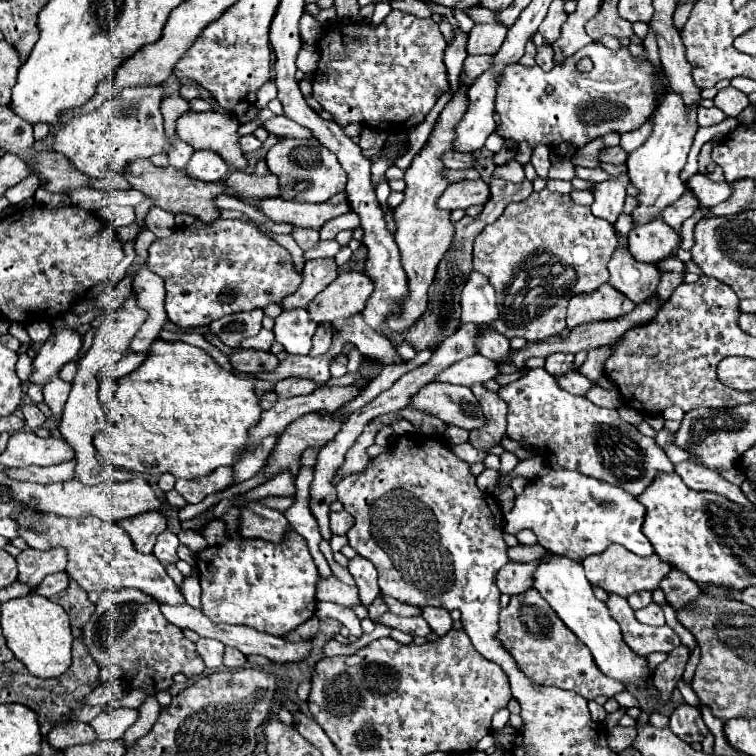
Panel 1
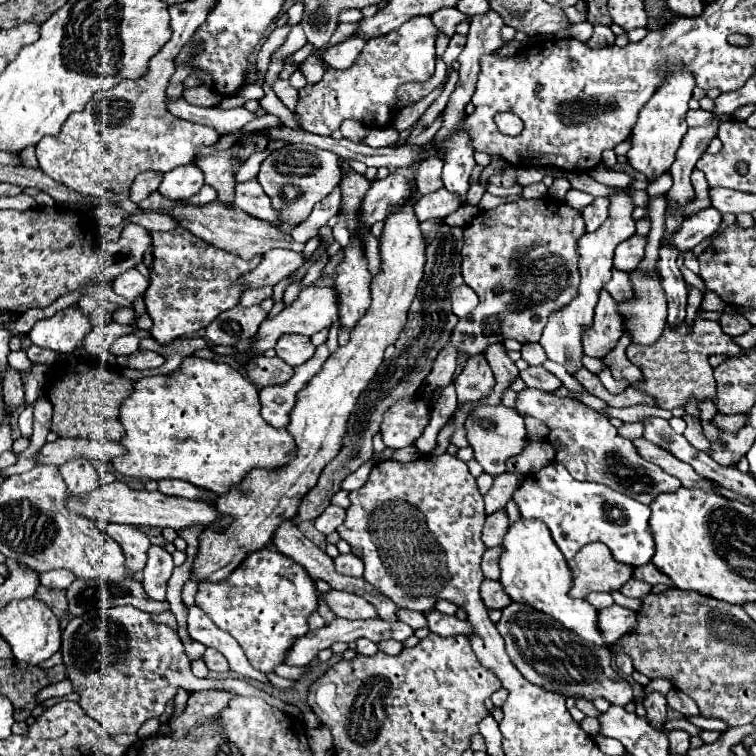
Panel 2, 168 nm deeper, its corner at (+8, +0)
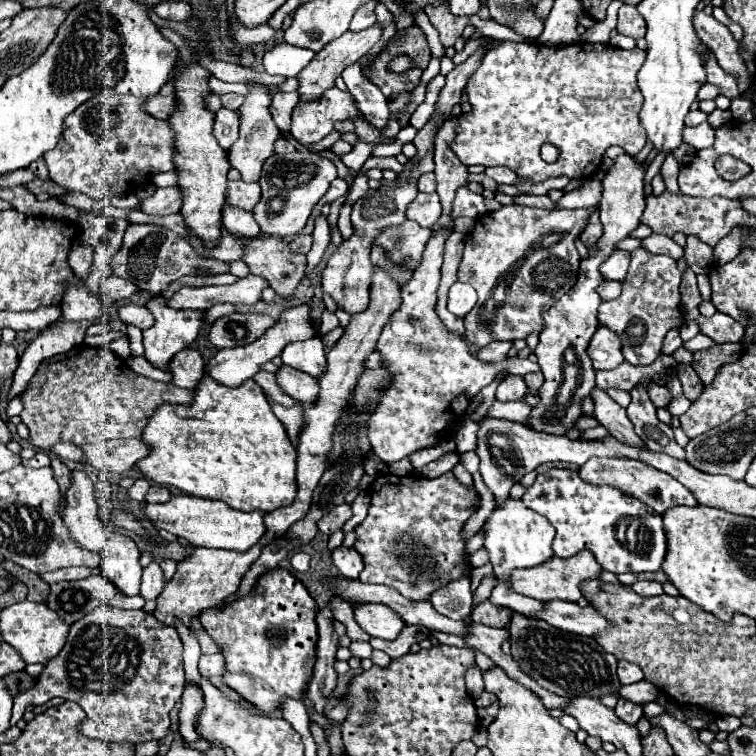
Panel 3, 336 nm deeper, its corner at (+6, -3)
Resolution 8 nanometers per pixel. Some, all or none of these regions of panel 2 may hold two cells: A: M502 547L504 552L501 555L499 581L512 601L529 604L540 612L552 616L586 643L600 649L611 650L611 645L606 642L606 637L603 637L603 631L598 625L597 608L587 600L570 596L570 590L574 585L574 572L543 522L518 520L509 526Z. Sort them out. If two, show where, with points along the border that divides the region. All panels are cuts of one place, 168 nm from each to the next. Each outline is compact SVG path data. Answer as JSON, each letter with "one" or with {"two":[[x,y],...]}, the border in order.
{"A":"one"}

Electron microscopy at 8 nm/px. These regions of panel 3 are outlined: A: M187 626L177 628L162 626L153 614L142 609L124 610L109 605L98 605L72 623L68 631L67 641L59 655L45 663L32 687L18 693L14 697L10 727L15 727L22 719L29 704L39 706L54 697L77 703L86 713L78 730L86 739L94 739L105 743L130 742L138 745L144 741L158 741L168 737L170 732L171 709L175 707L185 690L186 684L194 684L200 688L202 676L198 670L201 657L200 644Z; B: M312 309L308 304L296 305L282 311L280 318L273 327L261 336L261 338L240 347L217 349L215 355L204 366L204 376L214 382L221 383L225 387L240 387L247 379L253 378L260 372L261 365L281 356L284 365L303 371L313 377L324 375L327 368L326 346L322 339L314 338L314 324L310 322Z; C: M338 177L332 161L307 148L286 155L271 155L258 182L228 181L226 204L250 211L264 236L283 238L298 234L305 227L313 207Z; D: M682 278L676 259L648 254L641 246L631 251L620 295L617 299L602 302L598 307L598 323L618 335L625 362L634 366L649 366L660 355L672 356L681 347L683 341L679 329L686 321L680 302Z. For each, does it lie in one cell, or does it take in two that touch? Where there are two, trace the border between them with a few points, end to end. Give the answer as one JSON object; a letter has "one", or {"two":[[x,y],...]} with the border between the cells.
{"A":{"two":[[176,628],[175,630],[183,646],[183,669],[186,683]]},"B":{"two":[[313,338],[290,342],[280,352],[280,355]]},"C":{"two":[[258,181],[260,195],[252,206],[251,211]]},"D":{"two":[[679,328],[675,327],[666,333],[661,344],[661,354]]}}

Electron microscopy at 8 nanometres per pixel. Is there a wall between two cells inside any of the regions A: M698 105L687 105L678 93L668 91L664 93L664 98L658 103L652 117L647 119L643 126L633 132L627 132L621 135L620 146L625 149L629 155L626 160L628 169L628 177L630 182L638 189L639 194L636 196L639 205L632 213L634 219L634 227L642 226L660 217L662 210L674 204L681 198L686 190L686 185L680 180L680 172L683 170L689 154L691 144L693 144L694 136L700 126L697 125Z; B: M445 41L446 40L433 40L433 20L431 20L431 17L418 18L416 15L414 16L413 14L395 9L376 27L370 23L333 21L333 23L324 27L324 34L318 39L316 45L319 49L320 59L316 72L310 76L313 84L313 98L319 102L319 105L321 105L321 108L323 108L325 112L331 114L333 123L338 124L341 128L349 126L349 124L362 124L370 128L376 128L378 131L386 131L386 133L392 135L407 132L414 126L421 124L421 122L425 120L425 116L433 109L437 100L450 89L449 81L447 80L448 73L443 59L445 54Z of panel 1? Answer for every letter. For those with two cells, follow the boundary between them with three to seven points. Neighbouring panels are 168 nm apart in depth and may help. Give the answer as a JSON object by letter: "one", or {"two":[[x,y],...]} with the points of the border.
{"A":{"two":[[650,118],[651,130],[649,135],[641,145],[628,154]]},"B":"one"}

